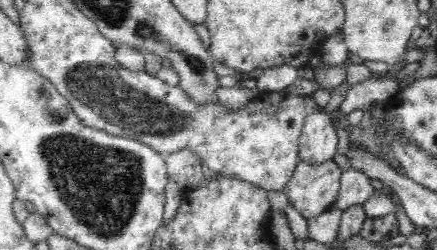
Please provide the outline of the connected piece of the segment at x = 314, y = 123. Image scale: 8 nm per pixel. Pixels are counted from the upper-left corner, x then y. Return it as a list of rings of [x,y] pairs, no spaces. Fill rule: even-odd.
[[[324,108],[310,112],[301,129],[299,160],[323,162],[332,158],[338,147],[337,128],[337,118]]]

